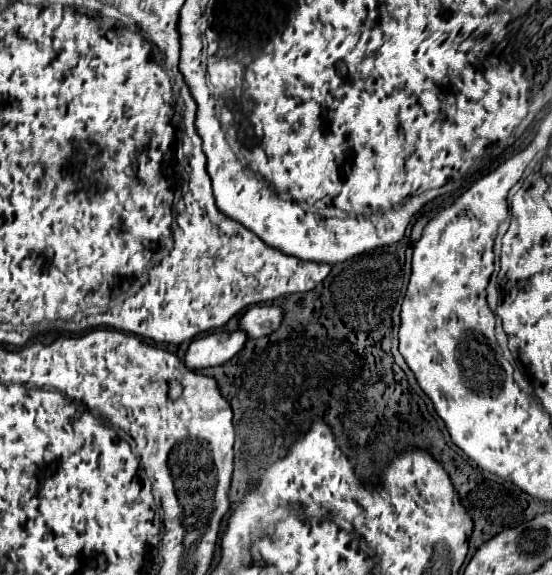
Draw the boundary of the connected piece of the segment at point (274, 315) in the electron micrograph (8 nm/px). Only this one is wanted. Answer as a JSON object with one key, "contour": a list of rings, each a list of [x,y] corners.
{"contour":[[[253,306],[241,316],[241,330],[249,334],[249,338],[259,338],[275,332],[283,322],[285,312],[279,306]]]}

